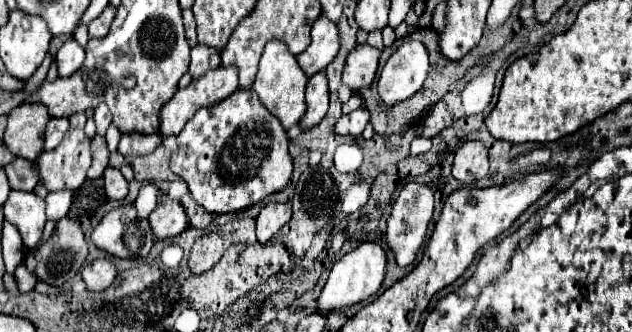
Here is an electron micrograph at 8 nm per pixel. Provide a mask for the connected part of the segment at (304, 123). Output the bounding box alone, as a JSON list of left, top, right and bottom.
[300,73,328,131]

